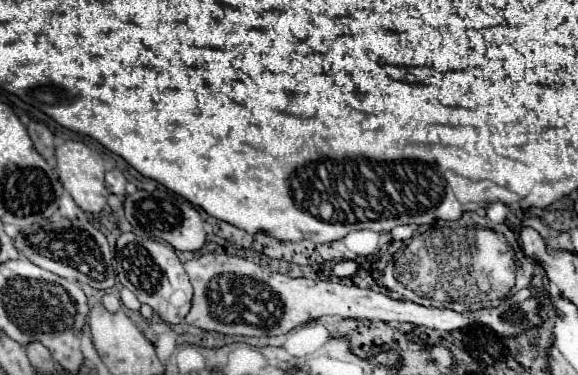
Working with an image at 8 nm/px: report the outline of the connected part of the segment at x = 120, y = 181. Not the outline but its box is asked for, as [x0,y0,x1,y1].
[105,169,127,197]

